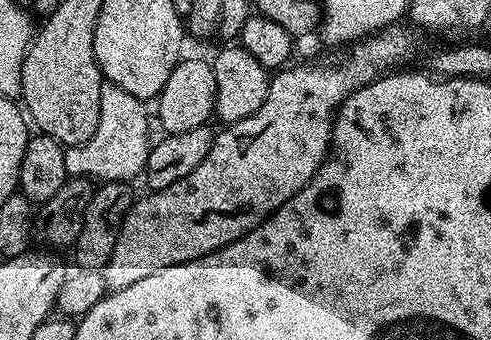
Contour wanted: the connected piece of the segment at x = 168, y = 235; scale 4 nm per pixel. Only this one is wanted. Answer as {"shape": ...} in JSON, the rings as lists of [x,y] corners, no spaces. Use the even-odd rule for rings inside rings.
{"shape":[[[386,25],[376,33],[348,44],[342,51],[327,51],[320,61],[312,65],[292,64],[278,70],[270,78],[265,103],[261,103],[253,115],[230,122],[223,130],[218,130],[214,143],[209,147],[209,155],[205,155],[205,159],[201,159],[201,163],[197,163],[185,179],[164,189],[148,192],[148,197],[140,196],[131,206],[129,215],[125,215],[121,235],[117,235],[117,247],[113,247],[109,263],[102,268],[108,290],[129,287],[153,275],[153,271],[161,271],[161,267],[173,267],[177,263],[196,261],[198,257],[216,253],[221,247],[256,229],[265,218],[289,203],[289,199],[293,199],[314,179],[315,172],[327,160],[331,148],[331,126],[335,123],[339,104],[353,91],[402,66],[399,64],[406,57],[414,55],[416,34],[404,25]]]}

